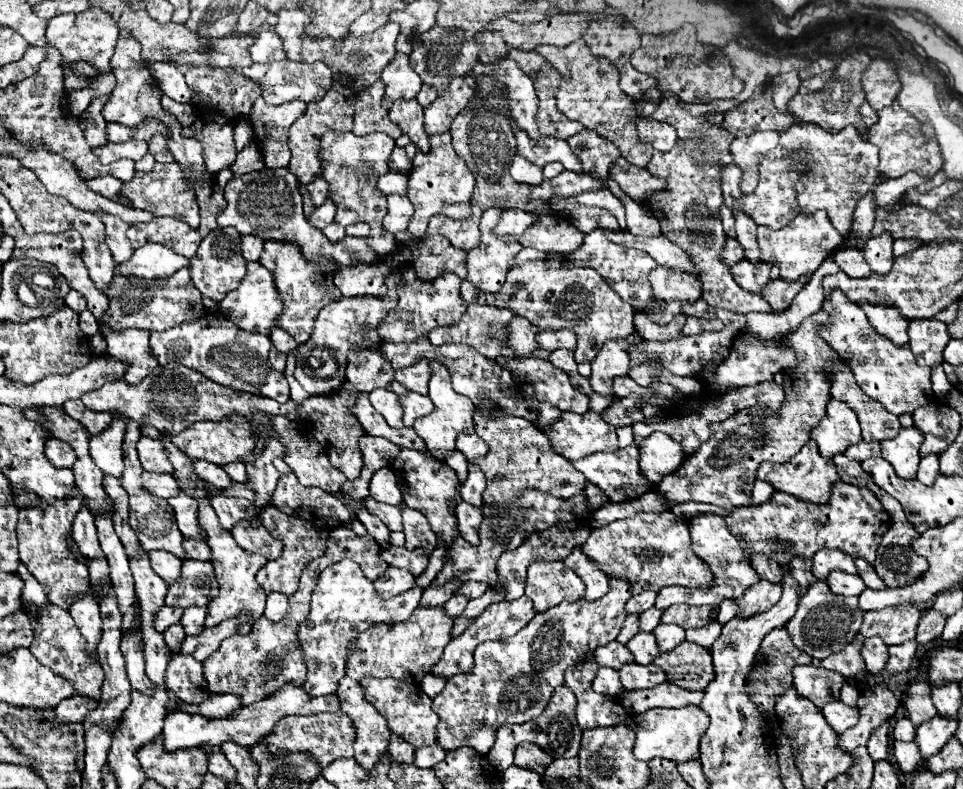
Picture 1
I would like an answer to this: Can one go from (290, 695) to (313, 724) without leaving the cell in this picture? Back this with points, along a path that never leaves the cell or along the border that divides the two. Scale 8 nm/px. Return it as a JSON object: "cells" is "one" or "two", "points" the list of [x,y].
{"cells":"two","points":[[261,742],[263,738],[272,733],[274,725],[282,717],[286,717],[286,715],[308,716],[320,713],[335,713],[340,710]]}

